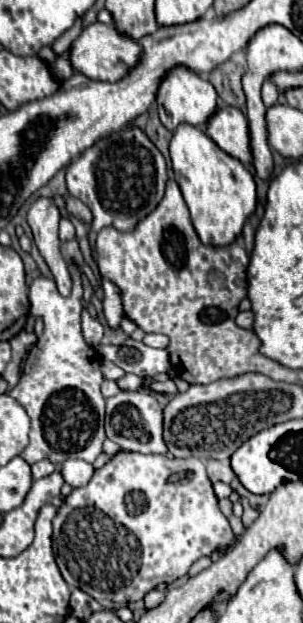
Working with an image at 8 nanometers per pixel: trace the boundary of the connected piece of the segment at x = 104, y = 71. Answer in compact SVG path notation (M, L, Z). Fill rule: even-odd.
M93 23L81 31L81 35L71 43L71 65L75 71L87 75L89 79L97 81L119 81L119 77L127 75L127 69L139 61L139 41L133 41L125 33L119 33L115 25Z

